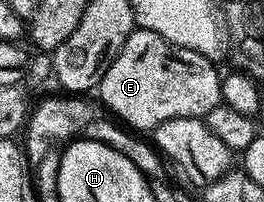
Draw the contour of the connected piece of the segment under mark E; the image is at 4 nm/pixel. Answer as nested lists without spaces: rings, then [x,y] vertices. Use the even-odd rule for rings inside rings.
[[[137,28],[129,36],[129,40],[125,40],[113,64],[109,64],[109,68],[103,72],[97,87],[97,95],[99,94],[100,100],[116,114],[114,117],[120,123],[139,132],[143,132],[141,130],[151,132],[170,118],[206,119],[207,113],[221,102],[221,88],[219,87],[221,74],[220,71],[215,70],[218,70],[216,63],[211,62],[205,56],[189,48],[169,44],[169,40],[157,36],[157,32]]]

